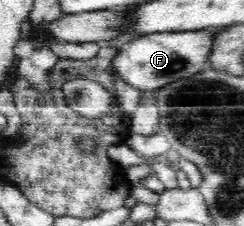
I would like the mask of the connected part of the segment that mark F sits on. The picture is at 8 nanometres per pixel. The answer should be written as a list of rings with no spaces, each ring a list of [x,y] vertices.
[[[213,28],[197,31],[159,32],[136,36],[124,41],[114,60],[112,74],[117,80],[125,80],[129,86],[151,92],[159,90],[176,79],[188,78],[208,66],[213,48]]]

